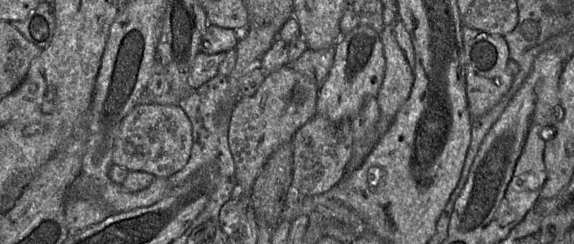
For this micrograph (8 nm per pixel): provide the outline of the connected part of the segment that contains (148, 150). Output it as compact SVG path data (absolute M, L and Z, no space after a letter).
M138 104L122 120L114 141L112 162L129 171L168 178L187 163L192 147L191 123L179 105Z

